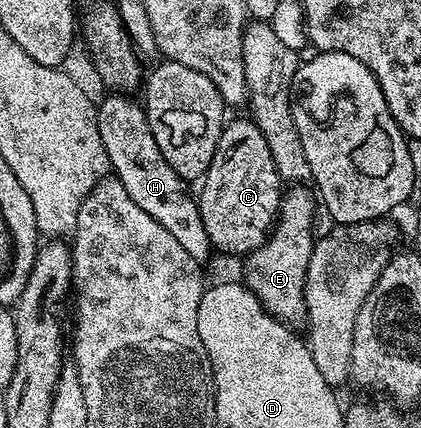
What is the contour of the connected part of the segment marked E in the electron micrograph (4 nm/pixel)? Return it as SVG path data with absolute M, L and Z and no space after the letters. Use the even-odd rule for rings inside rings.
M292 184L283 191L280 211L272 223L272 233L257 250L243 259L243 285L254 292L254 296L258 296L269 314L293 328L303 327L308 316L304 299L304 277L314 245L312 225L316 222L316 206L318 210L317 199L313 191L308 189L304 184Z

